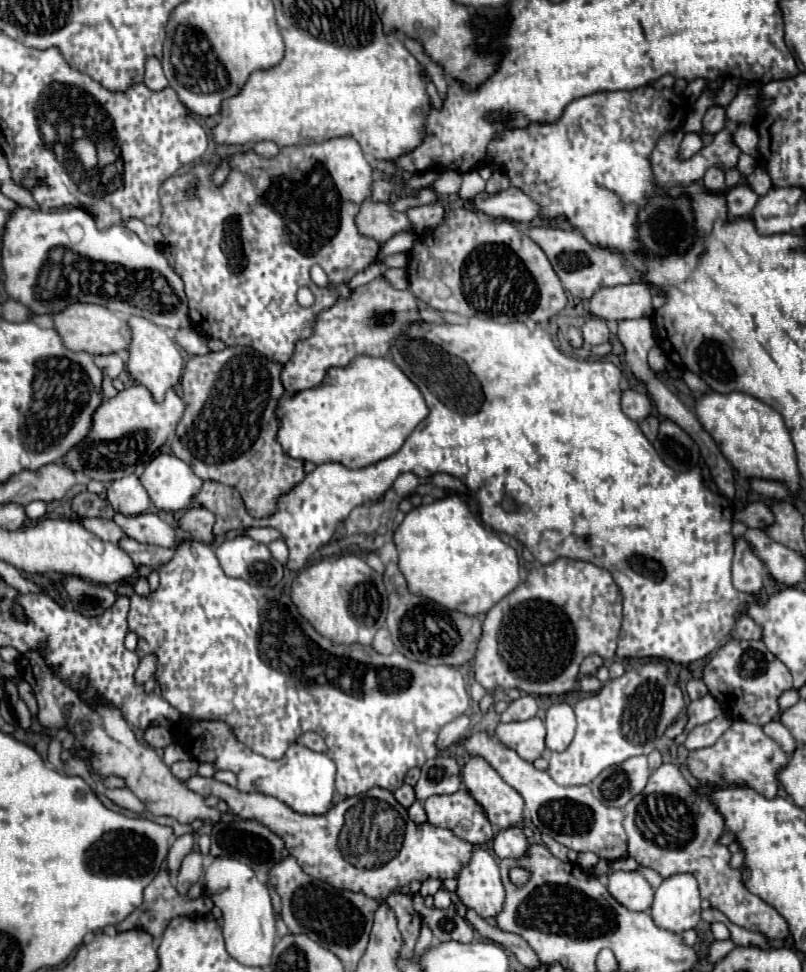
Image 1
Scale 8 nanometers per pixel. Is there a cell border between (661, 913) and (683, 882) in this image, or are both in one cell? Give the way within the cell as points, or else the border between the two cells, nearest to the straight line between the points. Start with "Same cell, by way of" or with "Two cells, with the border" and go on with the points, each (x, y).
Same cell, by way of (658, 910), (669, 889)

